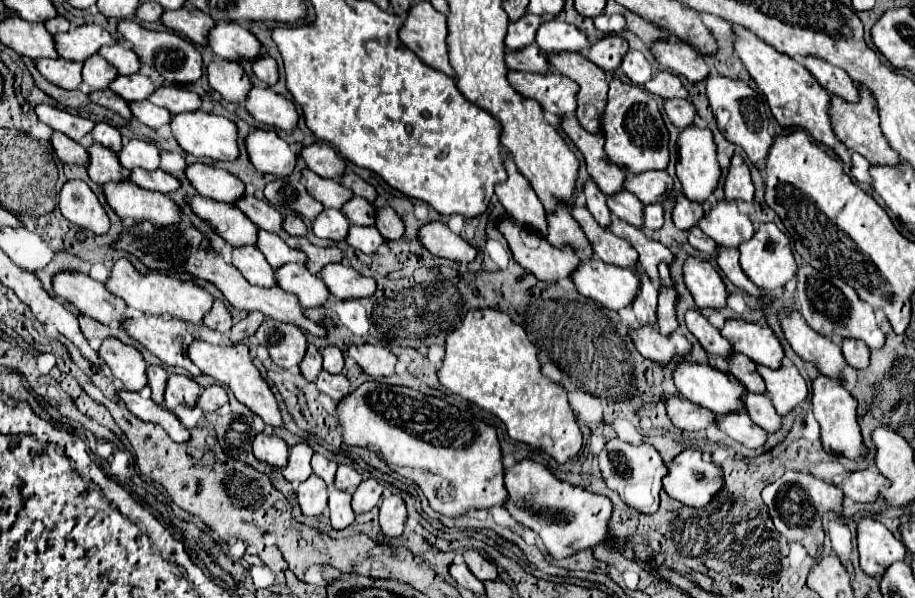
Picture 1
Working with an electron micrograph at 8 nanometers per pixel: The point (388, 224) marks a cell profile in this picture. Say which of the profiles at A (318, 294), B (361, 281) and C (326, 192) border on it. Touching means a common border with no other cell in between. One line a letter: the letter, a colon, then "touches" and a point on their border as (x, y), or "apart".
A: apart
B: apart
C: apart

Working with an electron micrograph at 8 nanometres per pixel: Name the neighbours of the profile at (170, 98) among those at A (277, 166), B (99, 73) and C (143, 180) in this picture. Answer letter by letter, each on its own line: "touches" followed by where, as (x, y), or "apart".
A: apart
B: apart
C: apart

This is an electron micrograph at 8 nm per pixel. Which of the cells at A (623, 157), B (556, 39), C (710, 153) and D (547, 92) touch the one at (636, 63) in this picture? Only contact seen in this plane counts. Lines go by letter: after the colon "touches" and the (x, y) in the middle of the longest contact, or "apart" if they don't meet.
A: touches (637, 85)
B: apart
C: apart
D: apart

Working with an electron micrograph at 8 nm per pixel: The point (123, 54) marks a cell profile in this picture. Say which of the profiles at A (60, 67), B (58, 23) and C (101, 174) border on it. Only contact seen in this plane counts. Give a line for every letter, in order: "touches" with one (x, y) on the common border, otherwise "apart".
A: apart
B: apart
C: apart

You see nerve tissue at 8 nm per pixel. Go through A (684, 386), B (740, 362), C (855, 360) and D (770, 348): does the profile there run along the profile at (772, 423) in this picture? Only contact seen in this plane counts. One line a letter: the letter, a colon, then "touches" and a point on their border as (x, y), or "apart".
A: touches (744, 400)
B: touches (756, 393)
C: apart
D: apart

